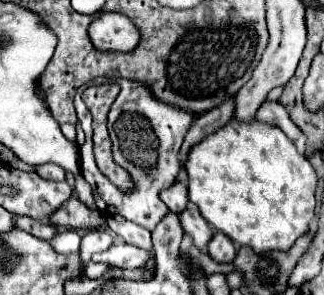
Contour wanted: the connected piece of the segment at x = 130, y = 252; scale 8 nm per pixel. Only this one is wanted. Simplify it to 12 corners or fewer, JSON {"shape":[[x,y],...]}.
{"shape":[[117,241],[93,261],[137,269],[155,259],[153,251]]}

